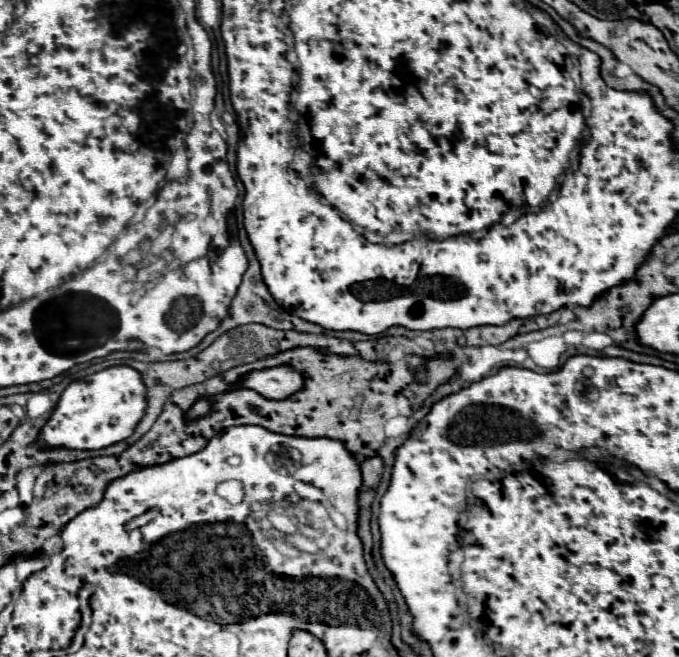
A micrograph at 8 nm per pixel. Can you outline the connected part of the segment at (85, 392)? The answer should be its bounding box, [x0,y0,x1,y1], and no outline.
[40,366,148,450]

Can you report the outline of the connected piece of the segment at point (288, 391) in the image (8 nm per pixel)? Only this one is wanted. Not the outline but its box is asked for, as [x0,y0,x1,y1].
[232,366,306,400]

